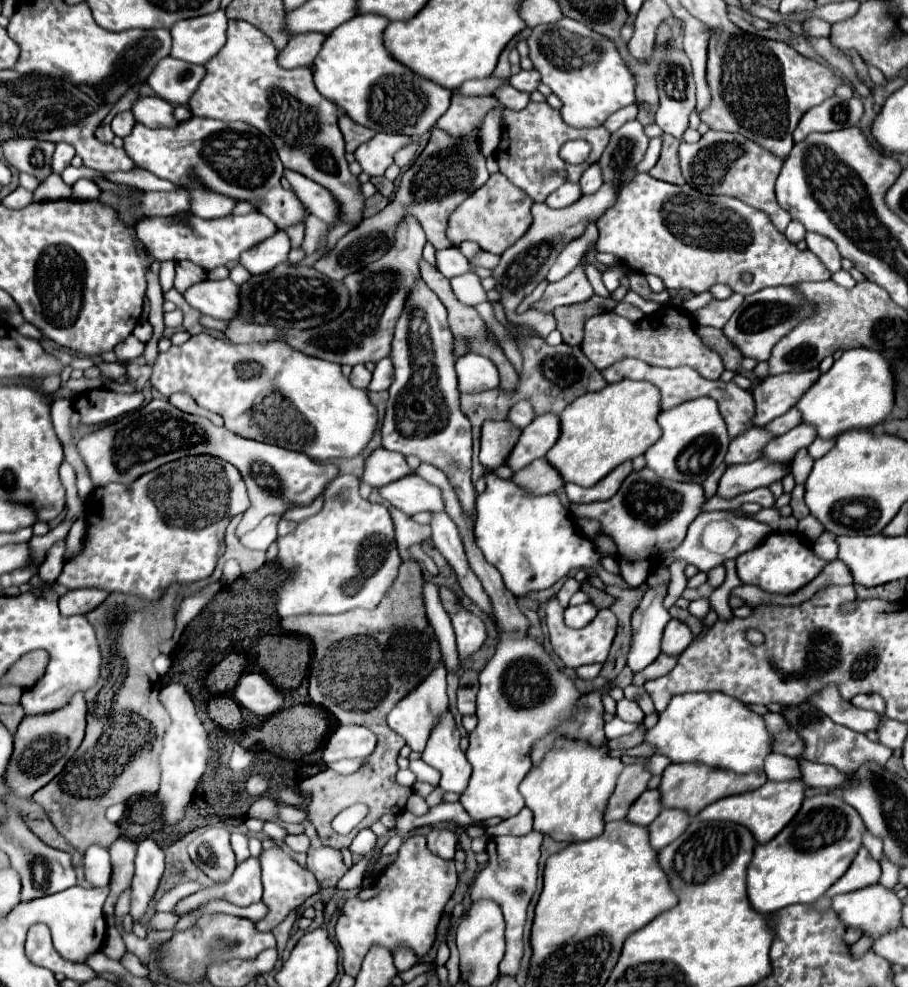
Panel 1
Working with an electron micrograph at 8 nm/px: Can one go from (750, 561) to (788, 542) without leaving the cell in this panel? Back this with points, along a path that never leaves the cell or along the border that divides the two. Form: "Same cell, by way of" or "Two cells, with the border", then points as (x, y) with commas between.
Same cell, by way of (769, 547)

